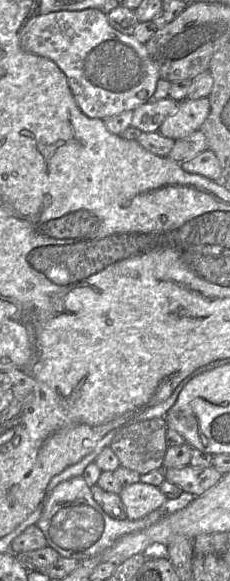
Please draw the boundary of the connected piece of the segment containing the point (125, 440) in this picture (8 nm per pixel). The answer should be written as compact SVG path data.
M165 417L137 422L118 433L109 447L117 455L121 466L141 475L164 469L167 429Z

